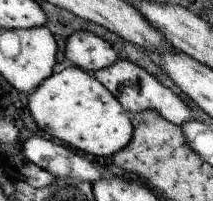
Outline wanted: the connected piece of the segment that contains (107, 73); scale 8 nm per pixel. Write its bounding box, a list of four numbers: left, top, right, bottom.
[93,59,196,126]

